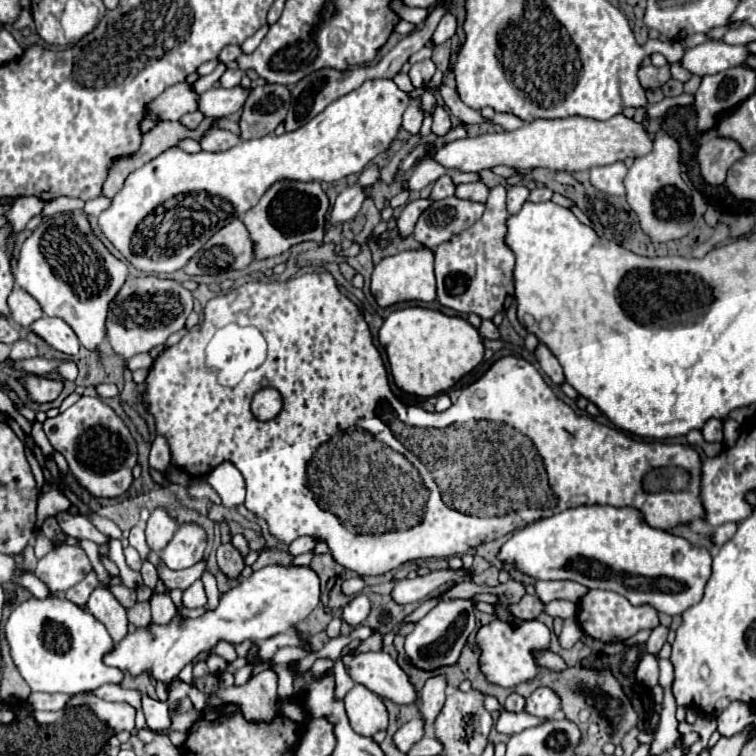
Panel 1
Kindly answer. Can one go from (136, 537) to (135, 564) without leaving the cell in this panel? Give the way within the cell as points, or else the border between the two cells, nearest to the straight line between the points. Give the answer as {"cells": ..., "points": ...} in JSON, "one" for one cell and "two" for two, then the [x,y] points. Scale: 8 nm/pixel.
{"cells":"two","points":[[130,546],[134,547],[144,560]]}

